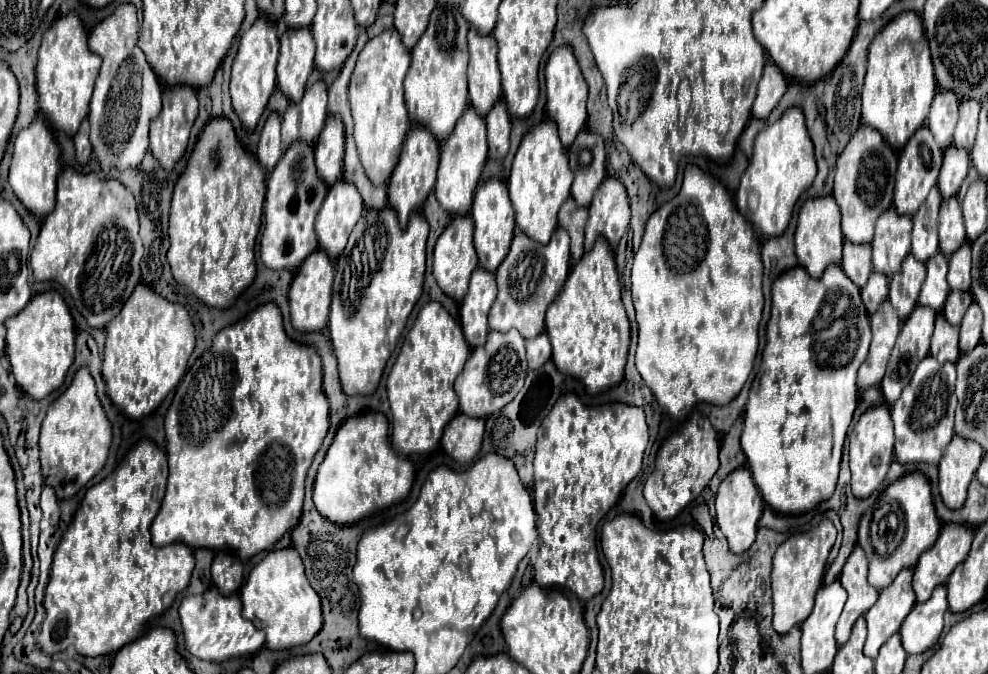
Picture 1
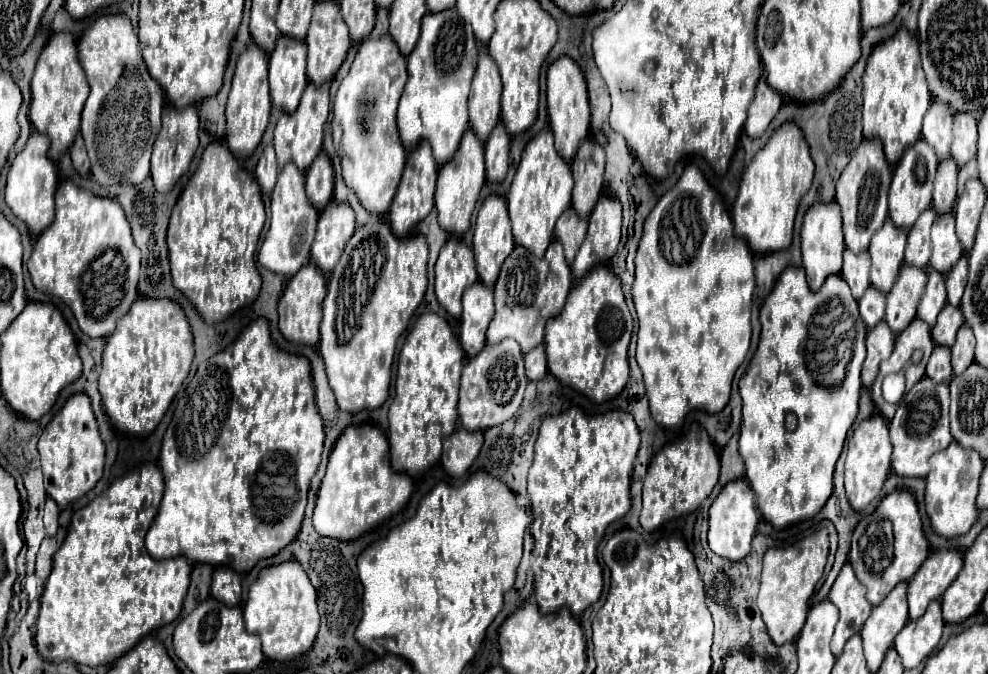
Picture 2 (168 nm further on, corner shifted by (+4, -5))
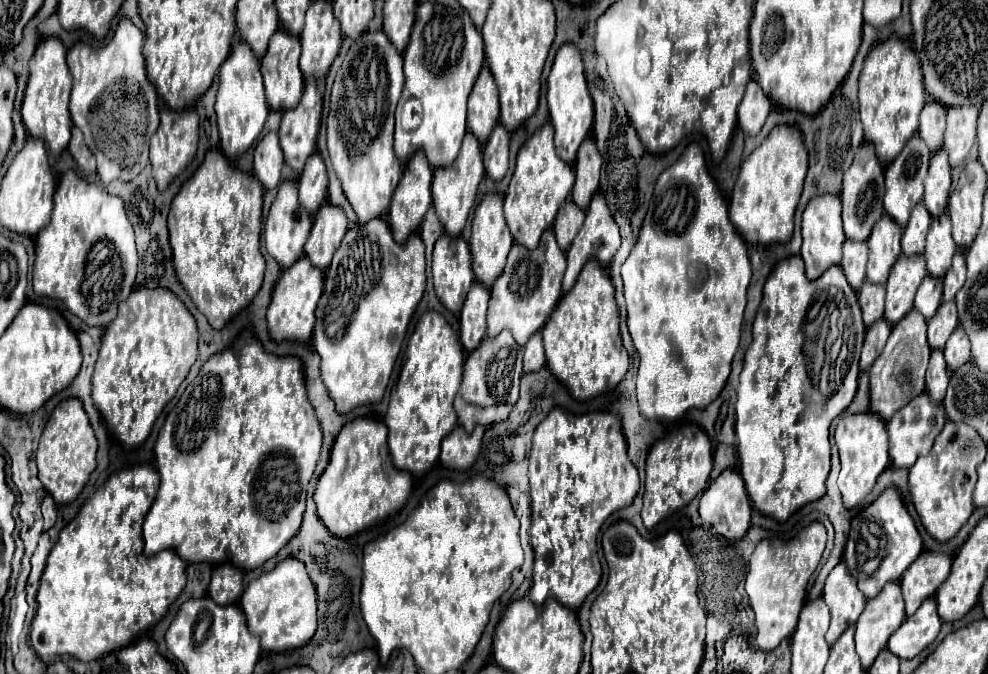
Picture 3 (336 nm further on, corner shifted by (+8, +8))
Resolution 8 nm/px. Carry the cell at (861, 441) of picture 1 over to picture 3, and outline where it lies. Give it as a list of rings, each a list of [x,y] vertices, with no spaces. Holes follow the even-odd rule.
[[[872,411],[856,413],[856,415],[846,415],[846,417],[842,417],[838,421],[834,439],[836,439],[838,451],[840,451],[840,461],[842,461],[842,471],[840,471],[840,477],[838,477],[838,487],[842,491],[844,505],[848,509],[852,509],[872,491],[878,475],[890,465],[886,423],[878,417],[878,413],[872,413]]]

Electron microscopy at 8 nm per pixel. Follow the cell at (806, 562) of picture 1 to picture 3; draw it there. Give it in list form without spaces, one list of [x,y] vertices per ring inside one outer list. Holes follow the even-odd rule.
[[[810,523],[796,537],[788,541],[762,539],[752,553],[750,569],[746,577],[746,593],[756,615],[758,645],[764,651],[778,647],[782,639],[794,633],[800,609],[806,599],[806,587],[810,575],[816,571],[826,547],[826,527],[822,523]]]

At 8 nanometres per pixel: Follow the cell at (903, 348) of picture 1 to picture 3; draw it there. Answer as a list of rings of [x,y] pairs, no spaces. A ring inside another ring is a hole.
[[[912,309],[902,321],[892,327],[890,339],[884,351],[878,355],[870,367],[870,411],[878,413],[882,419],[890,419],[910,397],[916,397],[926,387],[924,373],[930,357],[930,345],[926,341],[926,319],[922,313]]]

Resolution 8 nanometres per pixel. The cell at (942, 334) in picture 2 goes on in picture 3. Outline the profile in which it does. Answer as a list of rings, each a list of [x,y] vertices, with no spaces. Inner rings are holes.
[[[948,301],[942,303],[936,311],[936,315],[928,321],[928,343],[932,349],[944,349],[950,333],[958,325],[958,313],[956,313],[956,303]]]

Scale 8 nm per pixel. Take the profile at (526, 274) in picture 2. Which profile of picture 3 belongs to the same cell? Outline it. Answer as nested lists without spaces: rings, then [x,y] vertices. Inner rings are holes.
[[[548,229],[536,249],[526,249],[524,245],[514,245],[502,275],[494,281],[490,289],[488,307],[488,337],[494,337],[502,329],[510,329],[518,345],[526,345],[532,333],[540,331],[554,305],[562,295],[562,277],[566,271],[566,253],[560,251],[554,231]]]

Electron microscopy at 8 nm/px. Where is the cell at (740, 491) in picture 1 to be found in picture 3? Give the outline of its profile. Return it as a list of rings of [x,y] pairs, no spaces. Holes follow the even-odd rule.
[[[736,469],[722,471],[720,477],[710,483],[710,487],[704,491],[704,495],[700,499],[702,521],[708,523],[716,533],[720,533],[722,537],[726,537],[730,541],[738,541],[746,535],[746,531],[750,527],[750,515],[752,515],[752,507],[746,497],[742,475]]]

